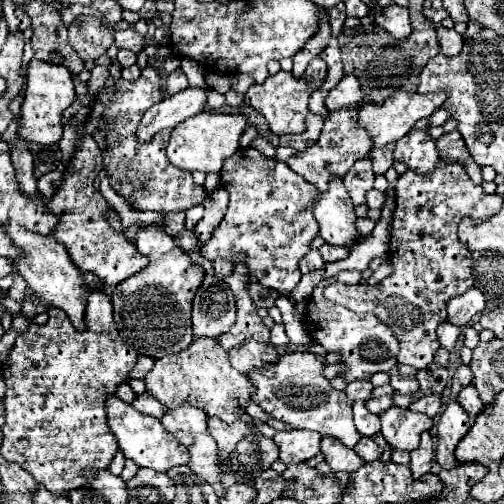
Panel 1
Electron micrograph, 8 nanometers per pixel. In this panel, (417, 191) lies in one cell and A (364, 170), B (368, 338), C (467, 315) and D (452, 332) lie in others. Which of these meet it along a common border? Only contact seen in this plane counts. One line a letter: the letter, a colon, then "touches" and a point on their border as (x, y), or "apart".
A: apart
B: touches (380, 320)
C: touches (452, 297)
D: touches (436, 333)

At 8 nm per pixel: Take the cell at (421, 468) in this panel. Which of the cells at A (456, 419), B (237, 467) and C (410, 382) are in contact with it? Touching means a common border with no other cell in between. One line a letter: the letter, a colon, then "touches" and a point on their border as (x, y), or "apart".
A: touches (434, 451)
B: apart
C: apart

